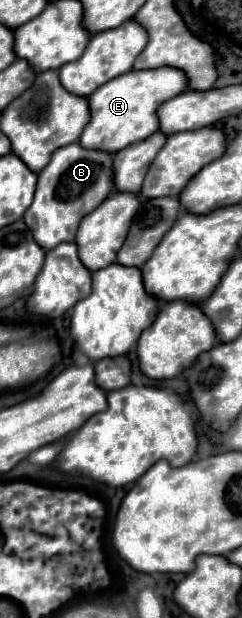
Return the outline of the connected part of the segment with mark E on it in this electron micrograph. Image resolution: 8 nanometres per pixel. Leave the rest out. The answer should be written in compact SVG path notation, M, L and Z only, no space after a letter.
M157 67L151 71L129 71L119 75L89 97L91 121L87 123L79 143L85 149L101 149L109 153L139 143L159 129L155 107L171 99L171 95L181 95L183 91L187 91L187 75L183 75L177 67Z

